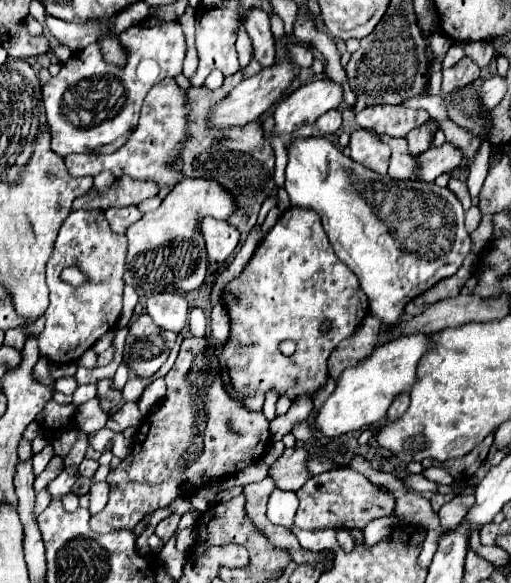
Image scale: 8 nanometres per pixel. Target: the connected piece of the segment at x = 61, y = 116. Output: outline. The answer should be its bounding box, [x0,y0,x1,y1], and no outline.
[42,16,186,158]

